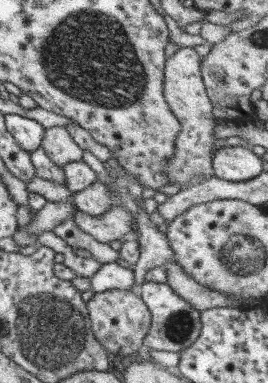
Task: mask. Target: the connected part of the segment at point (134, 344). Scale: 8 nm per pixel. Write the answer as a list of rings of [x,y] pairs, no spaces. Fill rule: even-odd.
[[[107,289],[94,293],[84,302],[95,340],[109,354],[127,356],[142,350],[150,325],[150,312],[141,297],[131,289]]]

